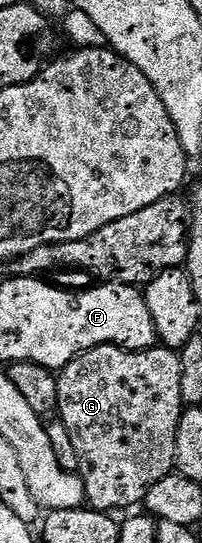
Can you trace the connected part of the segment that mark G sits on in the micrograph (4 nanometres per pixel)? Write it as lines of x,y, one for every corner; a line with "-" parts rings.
101,345
82,353
57,374
57,416
64,423
76,447
78,473
86,488
89,508
103,511
126,509
145,502
148,491
160,479
175,472
176,427
180,427
183,403
180,395
180,359
175,350
121,349
118,345

